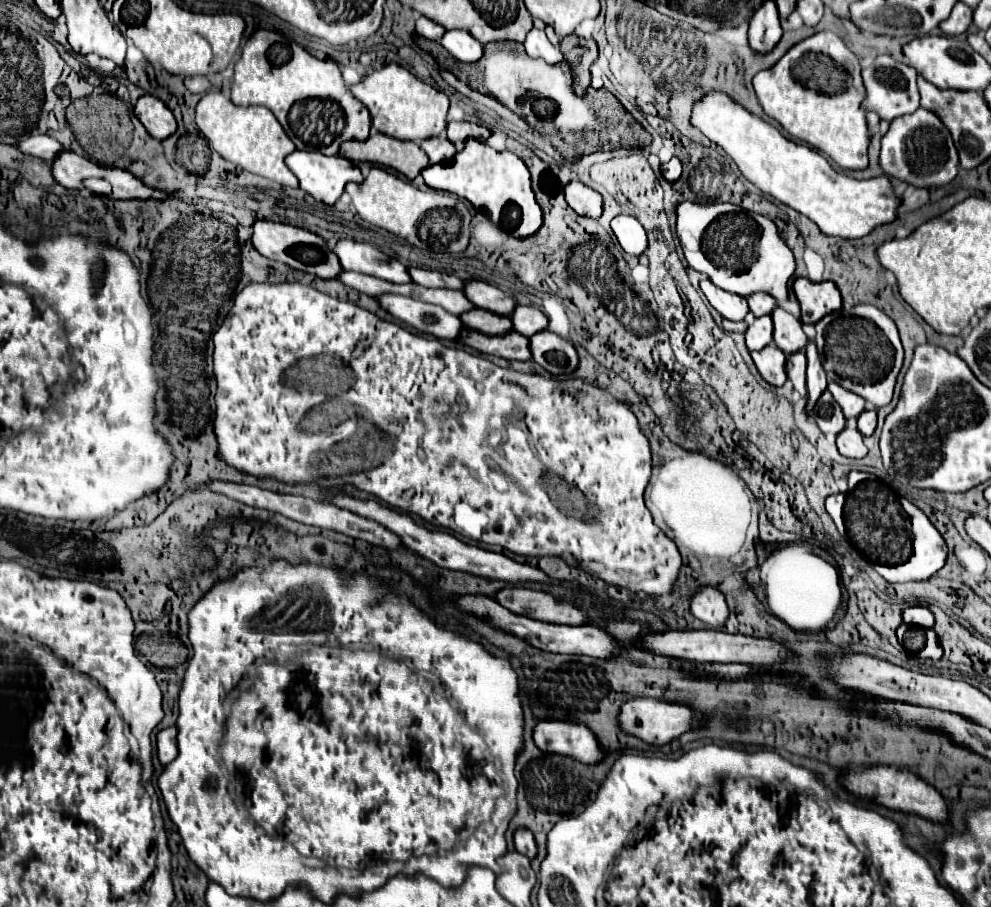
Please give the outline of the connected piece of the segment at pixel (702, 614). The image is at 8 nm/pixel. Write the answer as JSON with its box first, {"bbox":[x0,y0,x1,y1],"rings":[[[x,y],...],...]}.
{"bbox":[689,587,729,627],"rings":[[[699,587],[699,591],[689,601],[691,613],[711,627],[721,627],[729,615],[725,607],[725,597],[715,587]]]}

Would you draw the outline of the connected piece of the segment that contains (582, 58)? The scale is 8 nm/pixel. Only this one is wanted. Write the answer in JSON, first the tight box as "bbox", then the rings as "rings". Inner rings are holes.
{"bbox":[559,35,597,97],"rings":[[[567,35],[559,45],[565,61],[573,71],[573,91],[583,97],[589,87],[589,67],[597,59],[597,45],[593,39],[581,39],[577,35]]]}

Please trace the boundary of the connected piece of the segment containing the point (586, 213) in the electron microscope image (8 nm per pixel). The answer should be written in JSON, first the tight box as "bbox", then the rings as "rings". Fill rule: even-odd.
{"bbox":[565,181,603,219],"rings":[[[571,181],[565,187],[565,201],[581,217],[599,219],[601,213],[603,213],[601,195],[597,191],[593,191],[593,189],[589,189],[587,185],[583,185],[581,181]]]}

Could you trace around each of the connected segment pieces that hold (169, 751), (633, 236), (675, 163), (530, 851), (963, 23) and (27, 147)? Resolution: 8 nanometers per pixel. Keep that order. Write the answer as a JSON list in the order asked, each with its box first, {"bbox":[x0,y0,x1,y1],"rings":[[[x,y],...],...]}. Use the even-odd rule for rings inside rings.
[{"bbox":[157,727,177,765],"rings":[[[167,727],[157,733],[157,759],[161,765],[167,765],[177,757],[175,735],[177,735],[175,727]]]},{"bbox":[611,215,647,255],"rings":[[[617,215],[611,221],[613,235],[617,237],[619,245],[629,253],[629,255],[641,255],[647,247],[647,235],[641,223],[635,217],[629,215]]]},{"bbox":[661,157,681,183],"rings":[[[673,157],[671,161],[667,161],[667,163],[661,165],[661,173],[663,173],[663,177],[665,177],[669,183],[677,181],[677,179],[681,177],[681,161],[679,161],[677,157]]]},{"bbox":[515,829,537,859],"rings":[[[519,829],[515,833],[515,849],[519,853],[523,853],[525,857],[529,859],[535,859],[537,857],[537,845],[535,845],[535,837],[529,829]]]},{"bbox":[939,1,973,35],"rings":[[[957,1],[951,15],[945,21],[939,23],[939,29],[945,35],[961,35],[961,33],[965,33],[969,29],[971,23],[973,23],[973,9],[967,3]]]},{"bbox":[17,135,65,161],"rings":[[[35,135],[35,137],[29,137],[25,141],[21,141],[17,145],[21,151],[29,153],[29,155],[37,155],[45,161],[53,161],[59,153],[65,151],[65,147],[57,141],[57,139],[51,139],[49,135]]]}]

